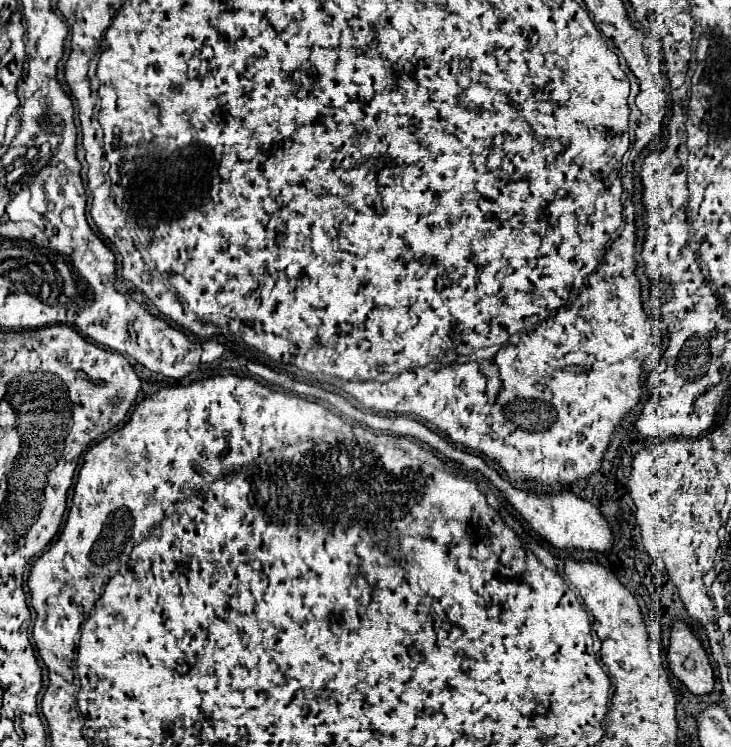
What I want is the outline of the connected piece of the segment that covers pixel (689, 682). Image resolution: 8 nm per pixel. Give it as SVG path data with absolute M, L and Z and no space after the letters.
M680 619L672 621L668 665L670 665L670 671L688 687L692 695L704 697L712 693L714 673L712 673L708 655L700 639Z

